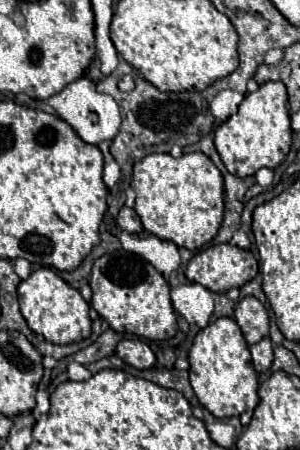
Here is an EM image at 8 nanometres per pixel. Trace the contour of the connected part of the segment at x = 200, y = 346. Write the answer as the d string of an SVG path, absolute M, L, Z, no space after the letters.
M219 317L201 329L189 351L189 379L199 403L209 409L217 419L235 417L243 411L253 411L259 403L257 373L251 363L249 347L233 317Z

